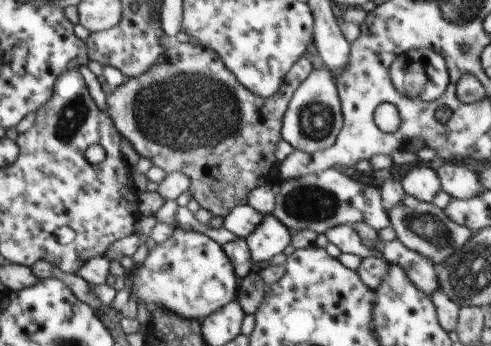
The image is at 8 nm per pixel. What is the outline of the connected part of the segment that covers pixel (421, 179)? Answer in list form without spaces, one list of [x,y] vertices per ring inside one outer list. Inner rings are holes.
[[[428,166],[413,167],[399,181],[407,194],[424,202],[432,203],[434,197],[442,190],[437,172]]]

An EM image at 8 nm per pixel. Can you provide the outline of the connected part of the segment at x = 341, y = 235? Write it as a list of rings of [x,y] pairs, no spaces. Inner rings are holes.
[[[341,224],[340,226],[335,226],[327,230],[325,235],[328,238],[328,242],[332,242],[342,253],[357,254],[360,258],[376,256],[382,258],[382,260],[385,259],[382,254],[382,247],[370,248],[365,246],[356,229],[352,228],[352,225]]]

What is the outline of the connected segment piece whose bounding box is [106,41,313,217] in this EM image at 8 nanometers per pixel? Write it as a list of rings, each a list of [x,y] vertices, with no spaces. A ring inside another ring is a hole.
[[[174,41],[154,66],[140,76],[131,77],[112,94],[108,94],[106,112],[121,137],[132,144],[140,157],[150,159],[154,166],[159,166],[167,174],[189,176],[192,182],[189,193],[192,197],[214,216],[225,217],[231,206],[247,204],[249,191],[270,182],[268,176],[277,162],[275,150],[281,139],[284,113],[294,91],[310,76],[312,70],[308,55],[301,56],[286,74],[279,91],[262,99],[240,84],[212,48]]]

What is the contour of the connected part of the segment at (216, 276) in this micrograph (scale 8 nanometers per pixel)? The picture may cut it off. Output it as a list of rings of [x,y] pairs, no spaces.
[[[167,200],[166,204],[154,214],[158,223],[174,224],[174,232],[170,234],[165,243],[154,245],[142,262],[142,266],[136,266],[130,256],[124,256],[119,261],[124,268],[124,272],[126,272],[125,278],[130,278],[130,282],[133,282],[130,291],[137,297],[138,302],[142,300],[149,308],[166,310],[166,312],[172,312],[172,314],[186,320],[203,321],[236,299],[239,280],[234,274],[234,267],[231,260],[226,256],[222,245],[219,245],[218,242],[206,234],[194,230],[186,231],[180,227],[176,219],[178,207],[175,200]]]

